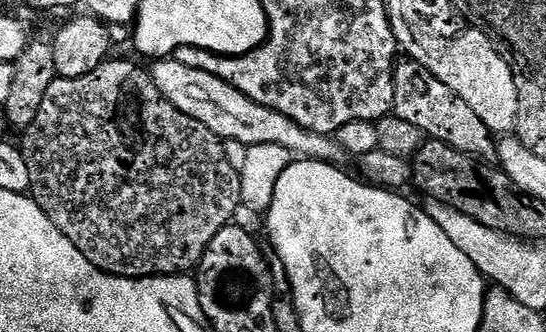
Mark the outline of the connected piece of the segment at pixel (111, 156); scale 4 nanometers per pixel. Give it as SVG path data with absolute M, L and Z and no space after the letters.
M110 57L101 63L91 73L74 79L57 78L47 89L47 97L43 97L43 105L39 105L39 113L31 125L24 128L25 140L20 140L19 146L23 157L27 161L27 170L31 172L31 185L29 191L31 198L40 207L42 215L54 223L64 235L95 265L100 271L109 275L118 275L124 279L153 279L156 275L184 275L192 272L200 263L207 245L223 228L234 222L233 214L237 207L242 206L241 201L241 172L229 160L225 152L226 144L207 125L199 125L187 113L179 113L163 93L155 85L152 74L125 59Z

